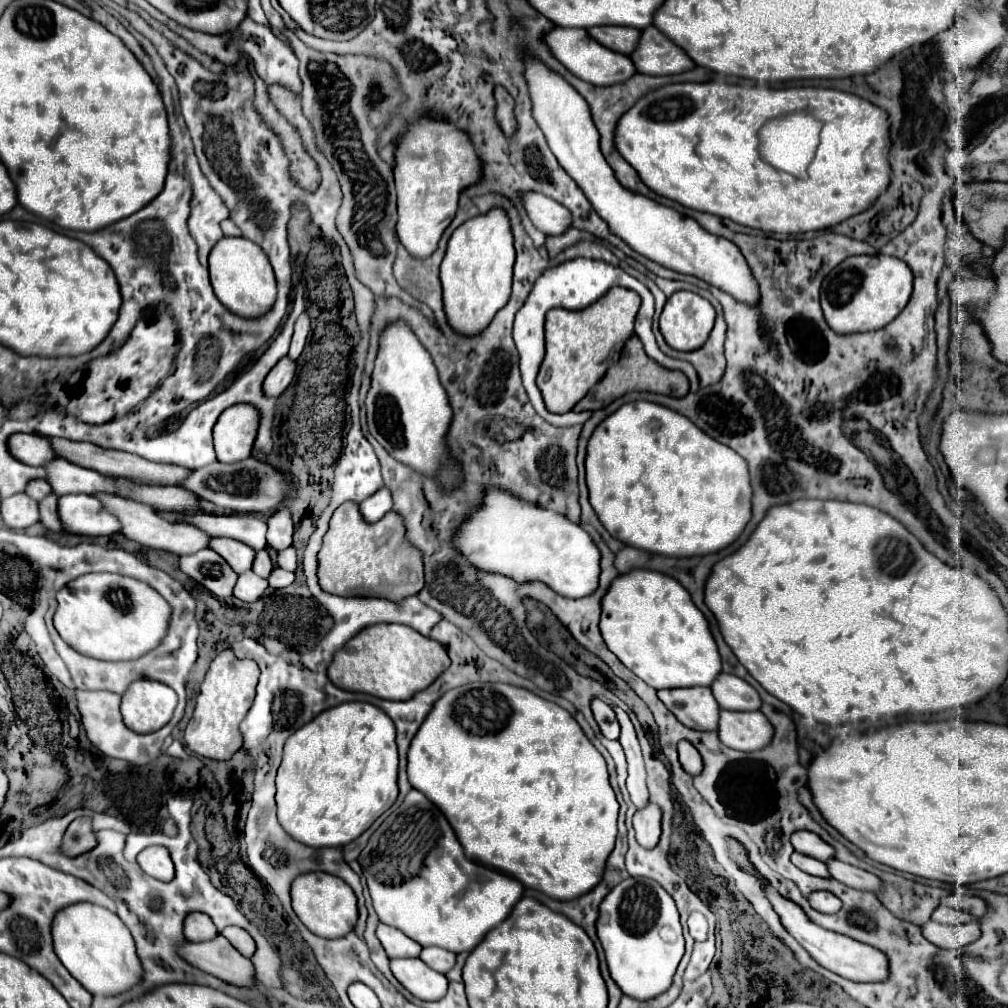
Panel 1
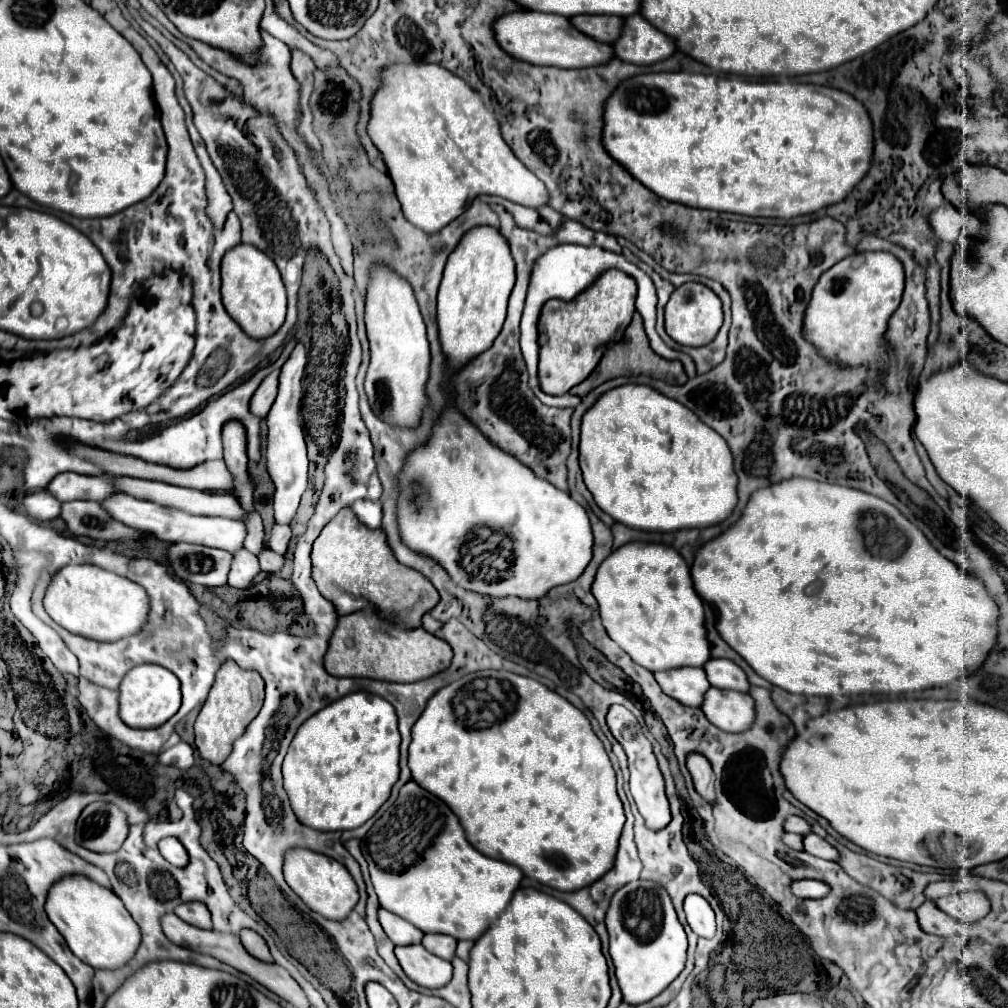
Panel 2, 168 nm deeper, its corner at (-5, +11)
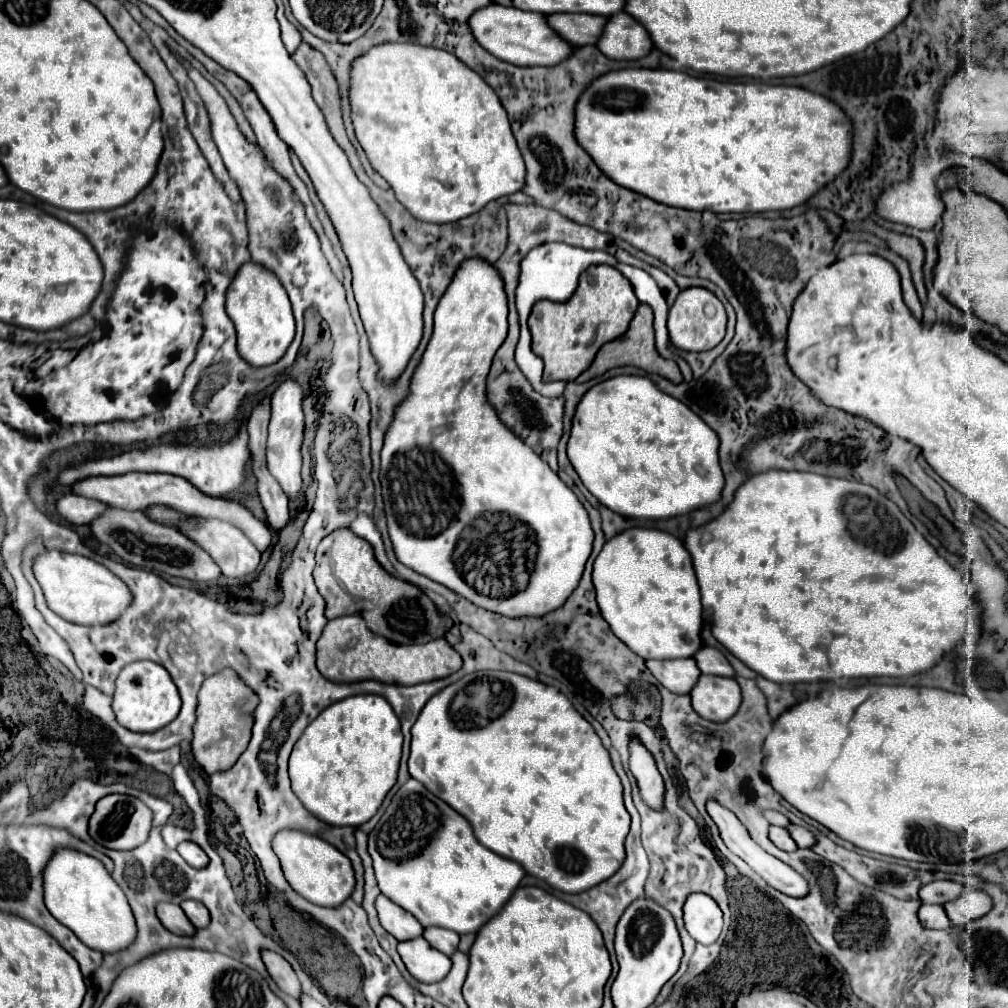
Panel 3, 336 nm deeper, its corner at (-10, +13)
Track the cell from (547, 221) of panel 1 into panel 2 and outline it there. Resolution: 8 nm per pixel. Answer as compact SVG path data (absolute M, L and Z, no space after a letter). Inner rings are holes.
M438 65L390 67L390 71L386 71L382 77L384 85L372 99L368 135L382 151L404 217L414 227L422 229L428 235L438 233L458 215L462 215L462 211L466 211L466 207L478 195L498 195L532 209L548 205L550 197L546 185L514 157L510 147L506 147L494 113L482 103L476 91L470 91L462 79Z

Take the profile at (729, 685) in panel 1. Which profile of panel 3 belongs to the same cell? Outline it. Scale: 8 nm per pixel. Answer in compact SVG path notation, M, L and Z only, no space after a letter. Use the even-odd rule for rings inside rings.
M701 647L693 655L697 667L701 673L707 675L721 675L721 677L733 677L733 667L725 659L725 655L715 647Z

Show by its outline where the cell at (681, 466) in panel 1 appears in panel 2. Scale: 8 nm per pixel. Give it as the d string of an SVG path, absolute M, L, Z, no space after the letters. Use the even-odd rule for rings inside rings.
M648 385L616 387L588 409L580 433L580 467L598 507L614 521L640 531L670 533L712 527L728 519L738 505L738 475L726 439L706 427L688 407Z

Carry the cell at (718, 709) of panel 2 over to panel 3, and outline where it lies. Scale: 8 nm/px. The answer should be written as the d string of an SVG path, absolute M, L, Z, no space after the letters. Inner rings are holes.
M701 675L689 695L693 709L711 721L727 721L741 701L741 689L733 677Z

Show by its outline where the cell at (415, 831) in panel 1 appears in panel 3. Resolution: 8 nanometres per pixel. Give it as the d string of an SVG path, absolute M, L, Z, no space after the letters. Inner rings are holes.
M409 779L391 799L377 827L369 833L379 889L407 909L423 927L439 925L455 933L475 933L511 897L525 871L519 863L483 847L465 817Z

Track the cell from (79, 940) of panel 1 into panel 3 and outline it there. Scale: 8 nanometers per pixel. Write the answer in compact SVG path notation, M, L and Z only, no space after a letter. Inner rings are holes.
M59 847L53 851L53 857L43 869L43 887L45 887L45 905L49 913L59 923L69 927L87 947L99 949L101 953L111 953L111 951L115 953L119 949L125 949L131 943L131 937L135 937L135 919L131 907L127 905L127 897L99 859L71 847Z

